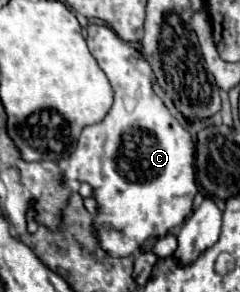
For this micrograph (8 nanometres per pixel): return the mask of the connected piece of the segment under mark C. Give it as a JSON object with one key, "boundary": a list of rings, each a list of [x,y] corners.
{"boundary":[[[89,25],[89,27],[87,27],[87,45],[89,45],[91,55],[97,59],[99,67],[105,71],[105,75],[107,75],[113,91],[115,91],[115,101],[113,101],[113,107],[109,109],[107,117],[105,117],[101,123],[89,125],[89,127],[85,127],[85,129],[81,131],[77,149],[71,153],[71,157],[59,161],[59,167],[61,167],[61,171],[63,171],[65,181],[77,179],[77,181],[85,181],[85,183],[89,183],[89,185],[93,187],[93,195],[95,195],[95,199],[97,199],[97,203],[99,203],[99,215],[95,217],[95,227],[97,227],[97,239],[99,239],[101,247],[105,247],[105,251],[109,251],[109,255],[113,255],[113,257],[135,255],[135,253],[139,253],[141,247],[147,245],[153,237],[163,237],[163,235],[167,235],[173,227],[181,225],[181,223],[191,215],[191,211],[193,211],[193,199],[195,199],[195,195],[197,195],[197,191],[199,191],[199,183],[197,183],[197,175],[195,175],[195,139],[193,139],[193,135],[191,135],[189,125],[185,123],[185,119],[183,119],[183,117],[175,117],[175,115],[167,109],[167,105],[163,103],[163,99],[155,93],[155,89],[153,89],[153,85],[155,85],[155,75],[153,75],[153,69],[151,69],[149,61],[145,59],[145,55],[143,55],[141,51],[137,51],[133,45],[129,45],[127,41],[123,41],[123,39],[121,39],[111,27],[107,27],[107,25]]]}

